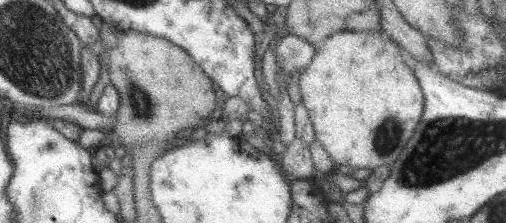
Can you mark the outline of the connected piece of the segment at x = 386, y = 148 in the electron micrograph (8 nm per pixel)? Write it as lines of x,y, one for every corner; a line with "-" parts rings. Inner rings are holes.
340,30
330,34
324,45
318,49
316,58
312,61
312,64
300,73
299,86
304,104
309,109
310,116
312,116
317,139
329,155
330,164
333,167
350,165
350,167
356,167
358,169
372,170
376,169
376,167
382,167
382,165
391,164
398,157
400,151
405,148
406,142
413,135
416,129
416,123
418,123
418,119
422,115
422,103
424,103
422,90
420,90
420,86
418,86
418,82
416,82
416,78
412,74
411,67
406,63
406,56
394,41
382,40
380,38
380,31
359,32

